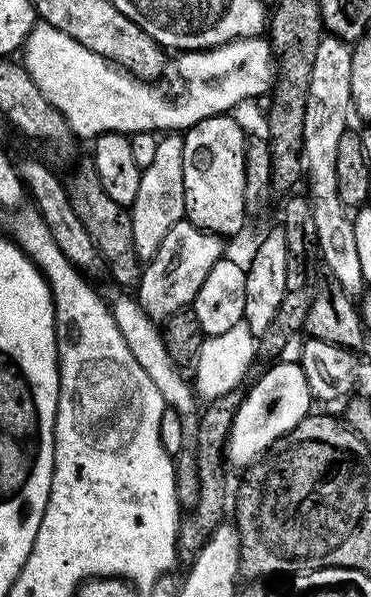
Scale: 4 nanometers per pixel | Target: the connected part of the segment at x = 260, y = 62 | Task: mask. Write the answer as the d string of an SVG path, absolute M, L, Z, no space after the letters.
M45 23L35 24L30 30L24 42L24 48L20 56L23 57L24 68L30 74L30 78L39 87L41 94L44 95L62 118L66 120L66 125L71 132L78 138L95 138L102 133L146 133L148 131L167 131L182 133L190 129L196 123L203 121L210 116L220 115L231 112L232 107L236 106L242 99L253 98L258 92L263 90L264 83L269 84L274 75L273 53L269 42L262 37L249 36L245 38L232 38L213 46L207 53L208 55L197 59L196 56L184 55L180 59L180 75L188 81L198 81L208 83L214 81L217 84L206 89L198 89L190 94L186 101L170 99L162 90L150 87L147 82L140 80L133 74L115 65L113 61L96 55L84 47L84 43L76 43L72 35L64 35L56 27Z

